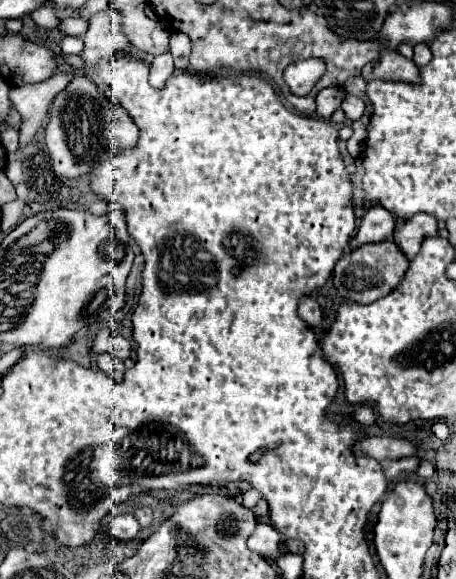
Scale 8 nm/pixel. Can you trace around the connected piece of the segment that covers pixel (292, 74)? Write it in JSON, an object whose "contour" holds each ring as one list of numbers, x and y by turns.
{"contour":[[307,58,291,62,283,72,283,80,293,94,307,96,323,74,325,74,325,62,321,58]]}

